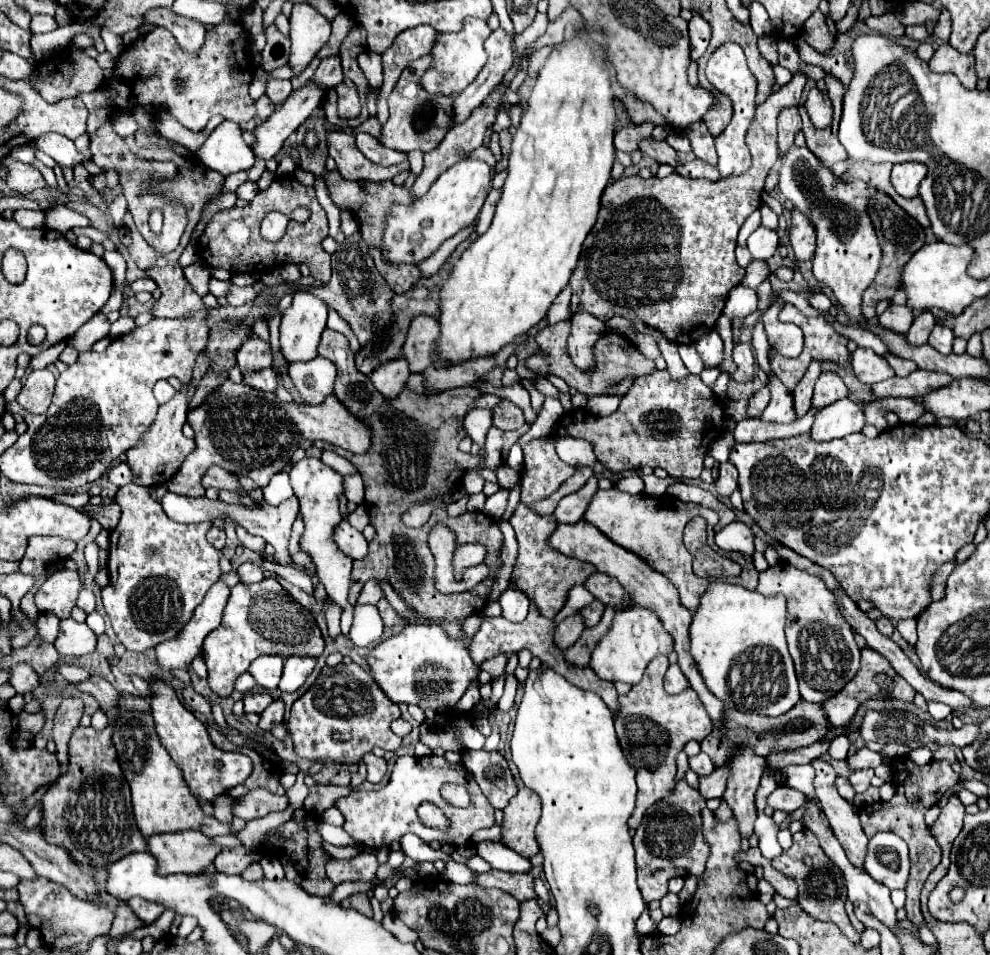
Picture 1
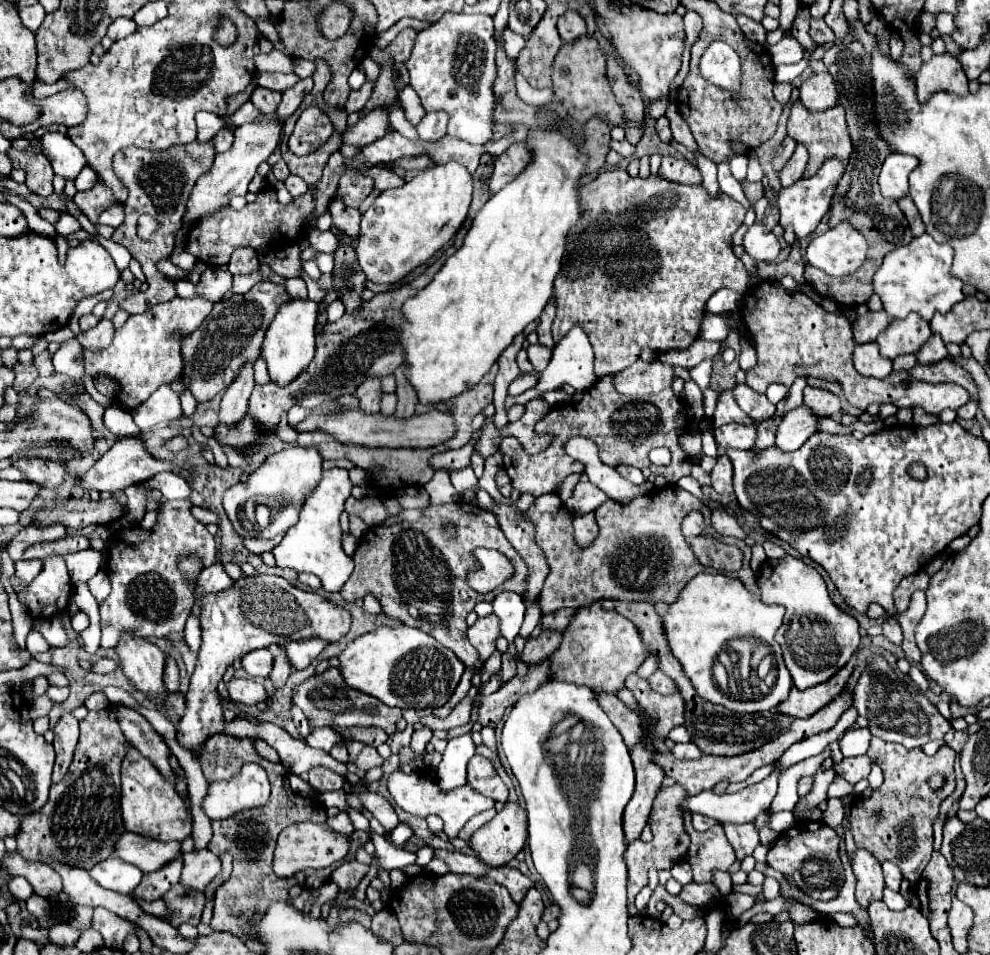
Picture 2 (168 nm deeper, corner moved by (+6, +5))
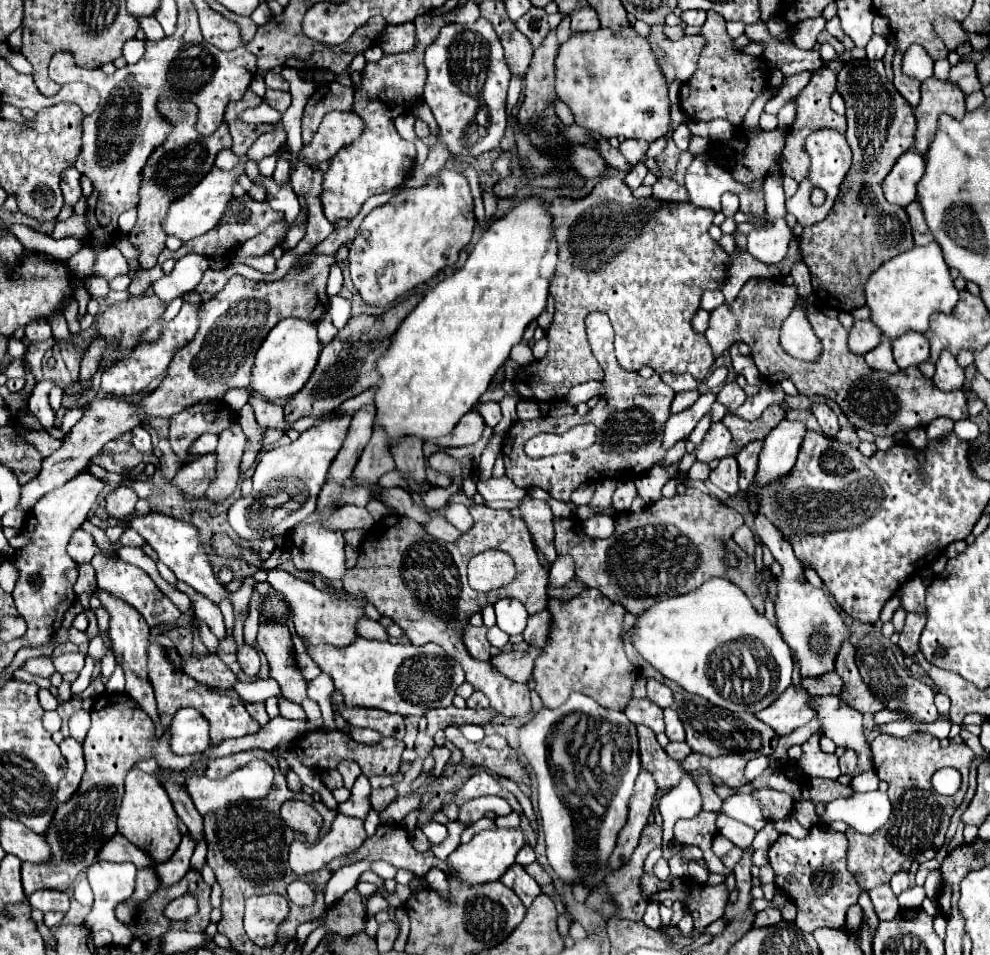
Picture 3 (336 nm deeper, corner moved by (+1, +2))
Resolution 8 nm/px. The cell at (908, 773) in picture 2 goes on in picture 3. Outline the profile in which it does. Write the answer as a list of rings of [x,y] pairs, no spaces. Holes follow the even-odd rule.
[[[880,734],[872,740],[872,754],[876,774],[890,786],[888,796],[892,802],[892,814],[888,822],[870,836],[862,836],[852,828],[846,830],[846,866],[864,890],[872,890],[872,886],[878,884],[888,884],[892,874],[902,870],[904,860],[932,860],[936,856],[944,844],[950,816],[966,796],[968,772],[974,760],[974,752],[966,744],[950,744],[948,748],[942,748],[938,738],[932,734],[912,734],[908,738]],[[942,766],[952,766],[962,772],[962,786],[954,796],[942,796],[932,788],[930,778]]]

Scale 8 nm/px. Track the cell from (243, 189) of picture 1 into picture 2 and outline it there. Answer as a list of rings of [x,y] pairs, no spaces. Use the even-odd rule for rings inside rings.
[[[261,115],[251,123],[245,123],[241,127],[235,129],[235,141],[229,153],[217,155],[213,167],[209,169],[207,175],[203,175],[195,189],[191,191],[191,197],[187,201],[187,217],[191,219],[201,219],[207,213],[217,211],[219,207],[227,205],[231,197],[235,195],[247,195],[247,187],[259,167],[259,163],[267,161],[273,151],[279,147],[281,141],[281,131],[283,131],[283,123],[285,119],[277,117],[277,115]]]

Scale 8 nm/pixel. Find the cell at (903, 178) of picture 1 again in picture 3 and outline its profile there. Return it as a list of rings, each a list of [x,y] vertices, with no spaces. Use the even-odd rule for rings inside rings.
[[[908,150],[904,156],[900,156],[898,162],[894,164],[892,172],[882,182],[886,200],[890,204],[896,204],[902,208],[906,208],[910,202],[914,202],[916,200],[916,182],[920,182],[922,174],[924,174],[924,166],[926,166],[924,158],[914,150]]]

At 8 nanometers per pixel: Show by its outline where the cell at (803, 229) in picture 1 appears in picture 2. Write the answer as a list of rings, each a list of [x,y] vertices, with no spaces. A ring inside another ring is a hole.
[[[829,159],[823,163],[823,167],[817,171],[817,175],[813,175],[809,179],[799,179],[791,187],[783,189],[779,193],[779,215],[781,215],[779,225],[783,229],[791,227],[799,241],[807,239],[817,229],[817,225],[825,217],[825,213],[829,211],[829,205],[831,205],[831,199],[833,199],[833,193],[835,193],[835,187],[837,187],[841,175],[843,175],[843,163],[839,159]]]

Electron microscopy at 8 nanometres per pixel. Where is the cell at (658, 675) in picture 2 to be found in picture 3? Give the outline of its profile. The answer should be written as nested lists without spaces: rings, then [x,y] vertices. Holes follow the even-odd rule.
[[[646,678],[646,692],[648,692],[646,694],[648,700],[654,702],[654,704],[658,704],[660,708],[668,708],[674,702],[670,688],[666,688],[664,684],[660,684],[660,682],[652,680],[652,678]]]

